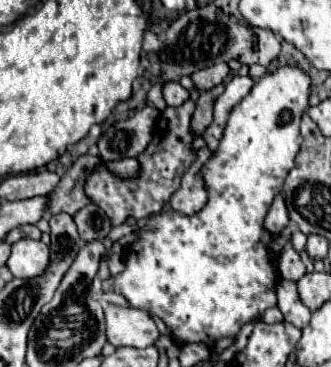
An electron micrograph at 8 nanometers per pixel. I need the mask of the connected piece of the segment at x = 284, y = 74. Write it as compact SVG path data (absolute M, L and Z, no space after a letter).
M283 64L275 72L261 76L251 92L231 110L217 152L203 166L203 178L209 190L207 206L195 216L179 216L171 210L151 216L147 226L139 232L139 240L125 248L125 270L115 278L113 290L133 308L157 314L173 332L177 344L199 342L213 348L219 338L237 336L243 324L261 318L267 308L277 304L275 282L279 276L267 250L267 242L271 242L273 236L263 228L263 218L273 198L281 192L283 180L299 154L299 116L307 108L309 86L309 74L291 64Z

